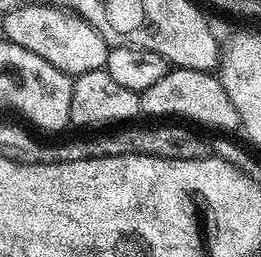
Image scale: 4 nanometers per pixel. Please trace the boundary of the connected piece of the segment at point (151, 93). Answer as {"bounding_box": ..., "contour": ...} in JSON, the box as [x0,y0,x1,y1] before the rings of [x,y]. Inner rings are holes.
{"bounding_box":[141,68,240,131],"contour":[[[168,68],[167,74],[161,80],[153,87],[143,90],[141,109],[144,114],[148,113],[151,116],[148,118],[151,119],[182,119],[196,126],[208,125],[209,128],[215,129],[211,131],[240,128],[237,107],[233,107],[233,99],[229,99],[222,80],[214,72]]]}

